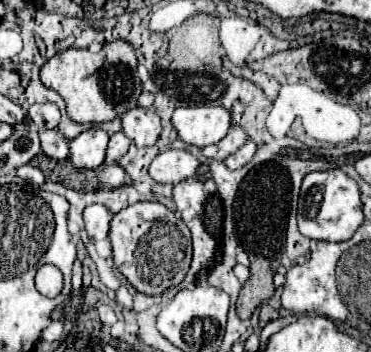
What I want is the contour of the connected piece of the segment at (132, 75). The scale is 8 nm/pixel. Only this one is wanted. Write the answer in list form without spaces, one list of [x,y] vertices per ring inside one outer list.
[[[123,40],[105,44],[99,52],[69,48],[65,52],[55,54],[41,68],[41,82],[65,100],[67,114],[77,124],[109,122],[121,112],[137,106],[137,98],[141,94],[135,50]]]

